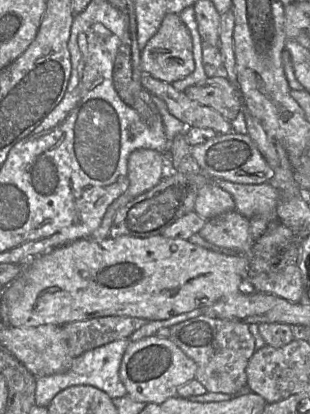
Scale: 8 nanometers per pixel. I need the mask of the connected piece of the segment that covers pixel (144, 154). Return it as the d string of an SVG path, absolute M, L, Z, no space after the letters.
M152 149L133 151L128 159L129 187L108 207L100 226L90 238L93 240L108 238L116 212L137 196L155 187L165 177L167 163L166 153Z

